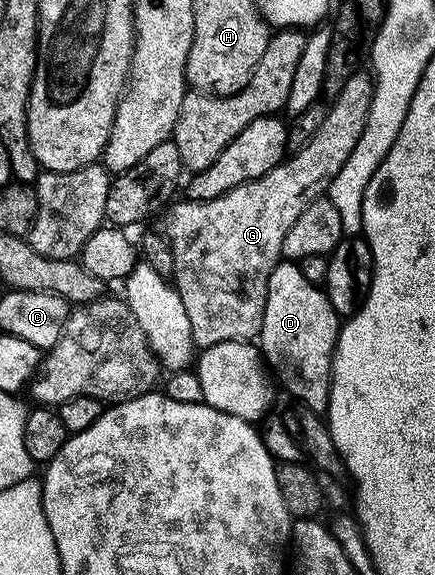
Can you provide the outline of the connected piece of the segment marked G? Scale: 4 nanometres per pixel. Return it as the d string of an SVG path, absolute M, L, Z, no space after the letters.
M362 71L352 73L343 90L330 102L325 123L317 127L317 135L309 139L305 148L294 150L281 164L273 167L273 171L261 175L261 179L253 179L217 199L176 200L166 210L165 236L173 247L175 264L173 284L181 295L181 303L185 303L185 312L189 315L189 327L193 331L196 346L206 347L227 340L250 342L258 338L265 311L269 275L283 257L285 235L289 232L289 227L293 227L297 215L301 215L301 211L305 211L309 203L326 194L332 177L337 175L337 171L341 171L341 167L345 167L345 159L353 155L353 147L357 147L357 139L361 139L361 131L365 131L374 90L374 80L368 74L366 77Z

